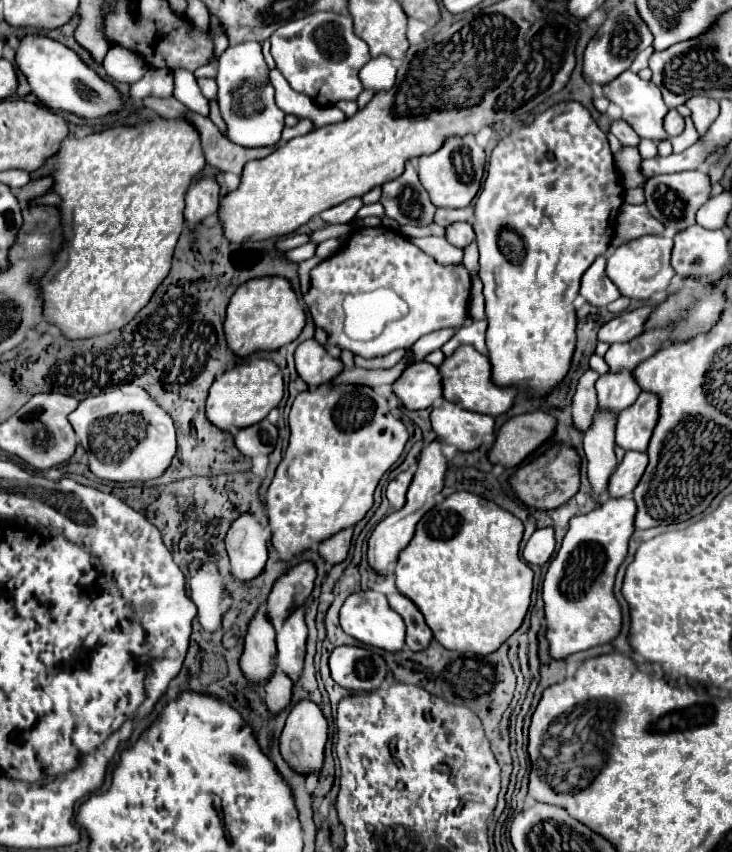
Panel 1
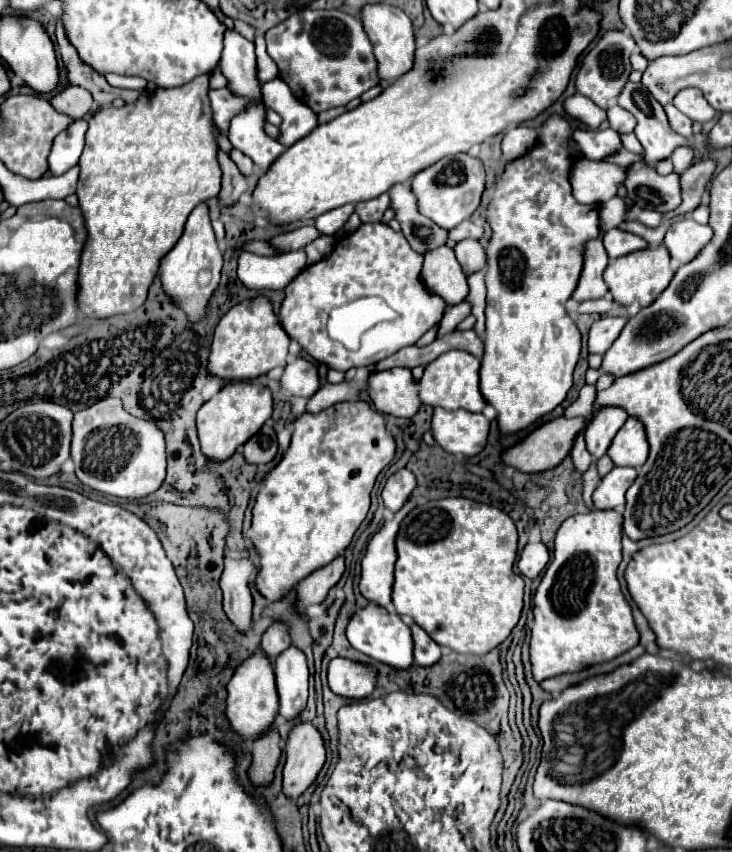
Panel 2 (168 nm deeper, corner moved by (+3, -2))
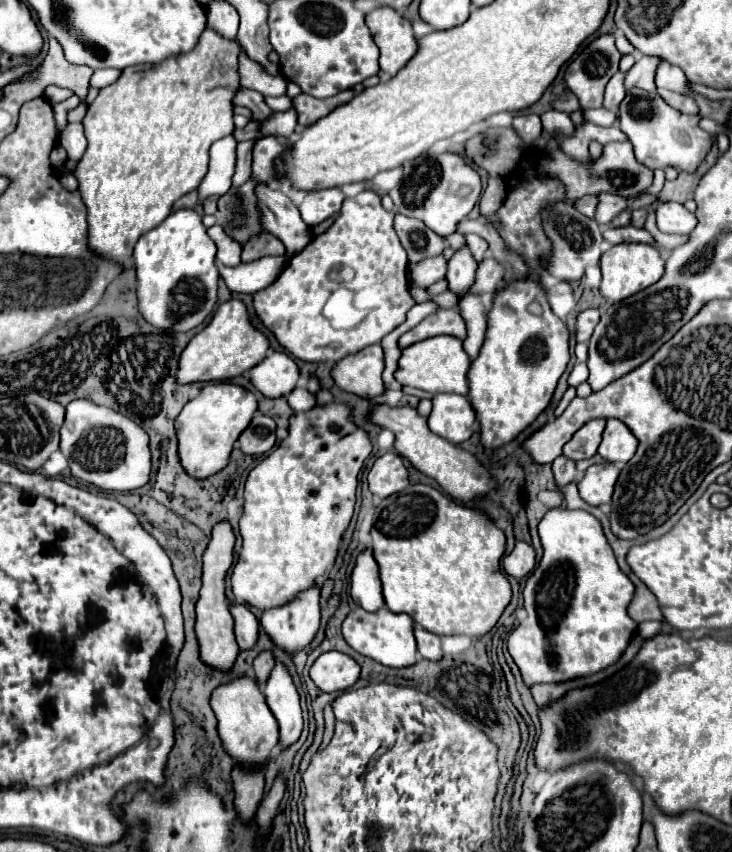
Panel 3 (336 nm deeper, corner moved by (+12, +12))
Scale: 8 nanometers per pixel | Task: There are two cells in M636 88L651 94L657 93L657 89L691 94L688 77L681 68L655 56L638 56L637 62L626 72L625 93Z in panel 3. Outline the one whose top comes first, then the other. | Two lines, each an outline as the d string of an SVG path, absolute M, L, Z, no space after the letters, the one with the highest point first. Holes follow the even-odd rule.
M638 56L637 62L626 72L625 93L631 93L636 88L651 94L657 93L655 72L660 62L655 56Z
M661 61L656 67L655 83L657 89L667 89L681 94L691 94L688 77L681 68Z

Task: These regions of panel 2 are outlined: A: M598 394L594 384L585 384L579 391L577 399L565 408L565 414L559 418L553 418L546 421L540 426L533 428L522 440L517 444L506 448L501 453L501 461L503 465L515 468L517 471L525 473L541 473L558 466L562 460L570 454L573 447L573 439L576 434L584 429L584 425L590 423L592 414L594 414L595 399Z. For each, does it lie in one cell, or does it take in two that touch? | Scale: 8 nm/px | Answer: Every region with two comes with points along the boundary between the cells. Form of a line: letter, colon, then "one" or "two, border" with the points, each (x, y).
A: two, border (563, 415), (568, 418), (580, 416), (587, 423)

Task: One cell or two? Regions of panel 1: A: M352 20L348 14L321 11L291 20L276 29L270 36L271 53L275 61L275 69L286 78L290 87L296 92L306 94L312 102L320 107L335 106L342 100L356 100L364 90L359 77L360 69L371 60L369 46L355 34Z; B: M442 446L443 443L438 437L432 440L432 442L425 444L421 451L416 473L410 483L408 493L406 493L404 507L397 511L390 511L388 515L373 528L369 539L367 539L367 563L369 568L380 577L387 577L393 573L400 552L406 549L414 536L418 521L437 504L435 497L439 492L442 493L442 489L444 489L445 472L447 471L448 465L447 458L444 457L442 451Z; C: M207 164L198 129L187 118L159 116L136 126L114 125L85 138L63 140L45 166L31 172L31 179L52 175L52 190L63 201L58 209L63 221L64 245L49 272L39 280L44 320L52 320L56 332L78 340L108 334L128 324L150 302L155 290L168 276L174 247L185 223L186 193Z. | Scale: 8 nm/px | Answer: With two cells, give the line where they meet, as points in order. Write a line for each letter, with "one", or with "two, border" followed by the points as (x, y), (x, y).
A: one
B: one
C: one

